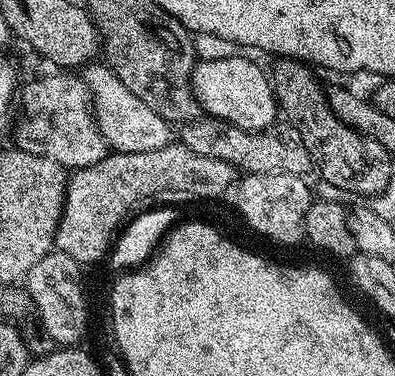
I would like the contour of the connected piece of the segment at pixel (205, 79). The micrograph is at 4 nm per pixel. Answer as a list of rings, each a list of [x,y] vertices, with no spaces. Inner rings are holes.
[[[219,56],[216,60],[202,60],[191,71],[191,88],[200,109],[208,117],[223,120],[242,132],[265,132],[280,115],[275,102],[275,89],[266,71],[263,72],[251,60],[243,56]]]

